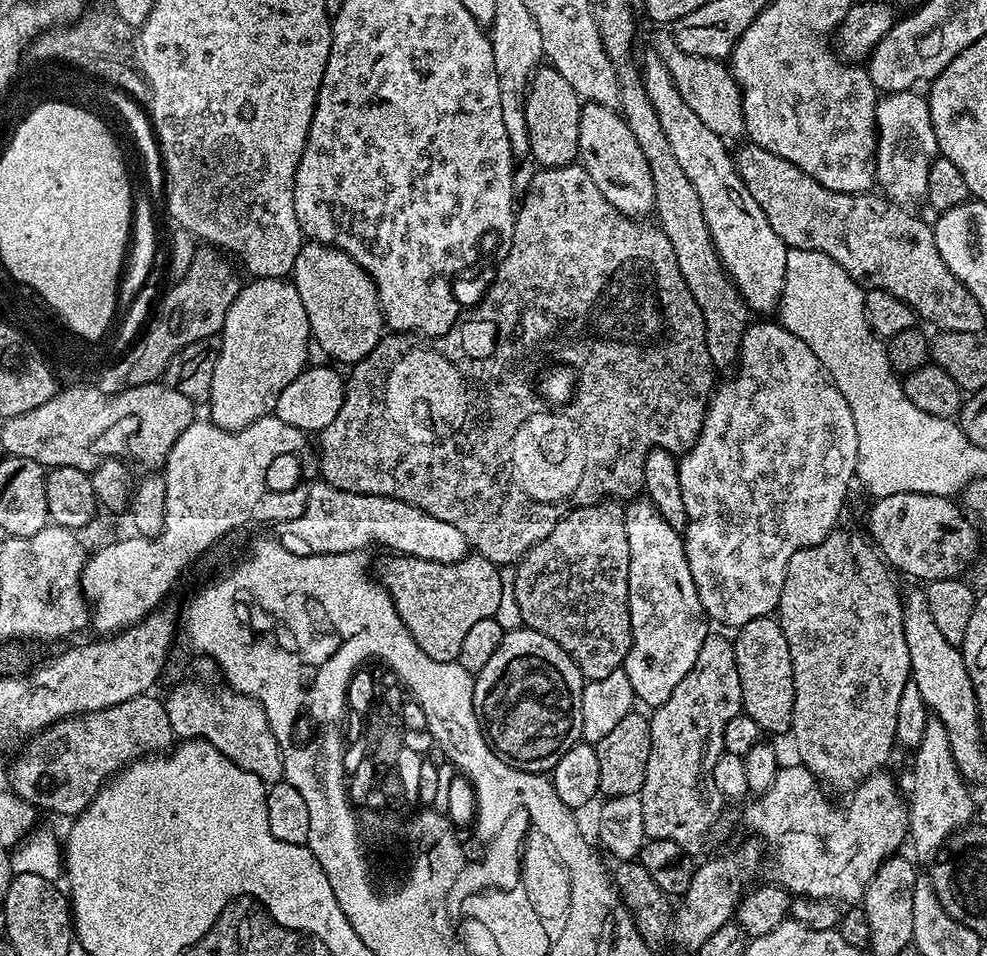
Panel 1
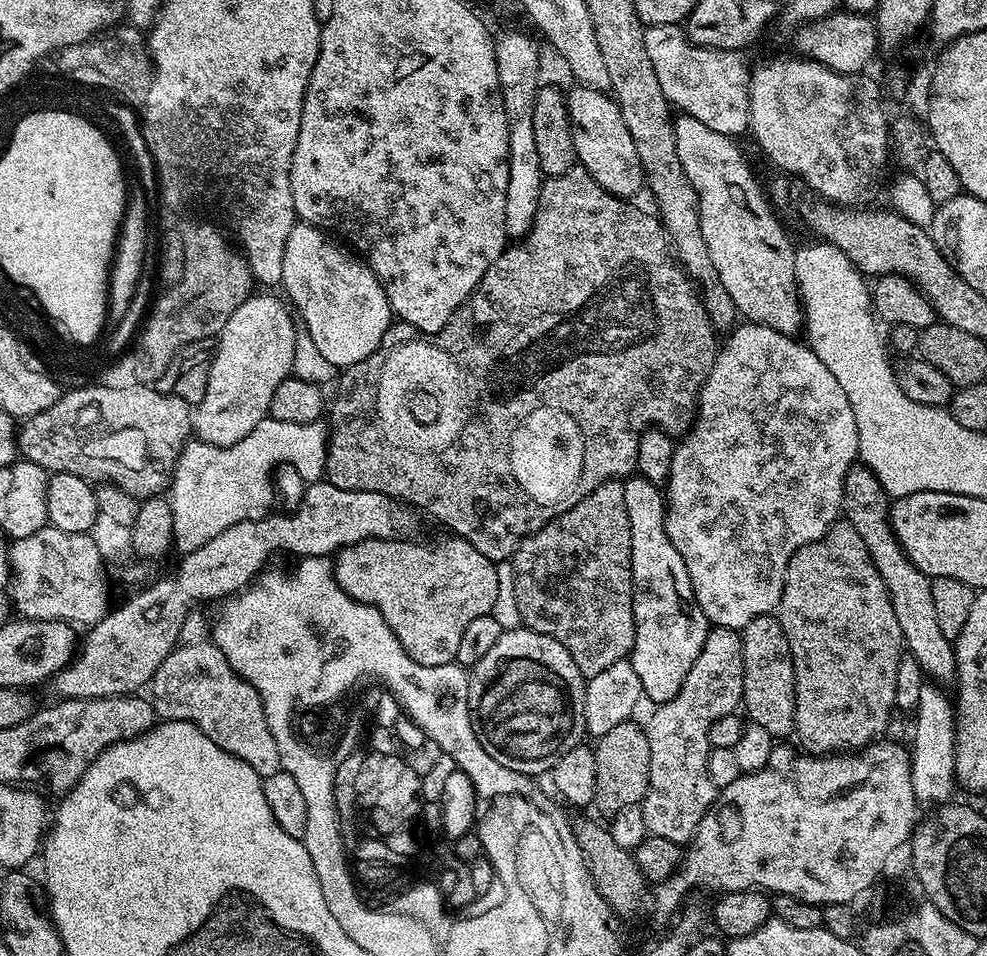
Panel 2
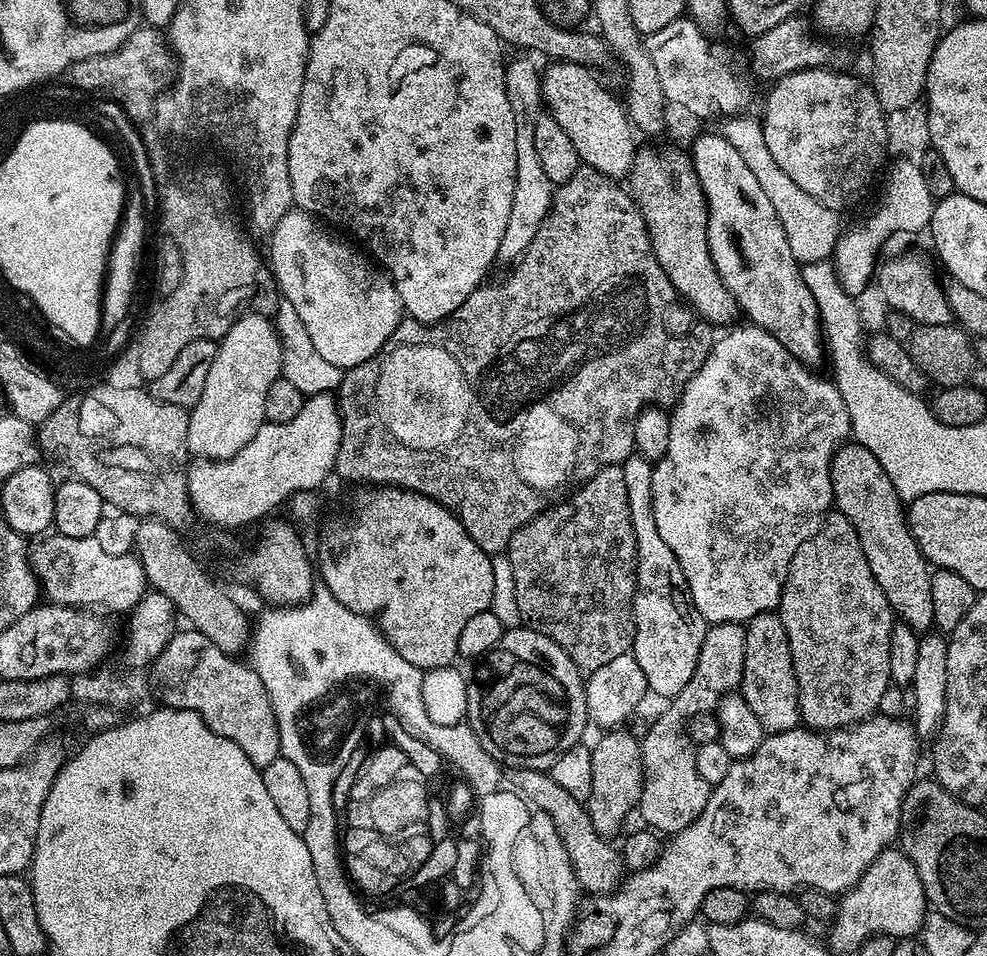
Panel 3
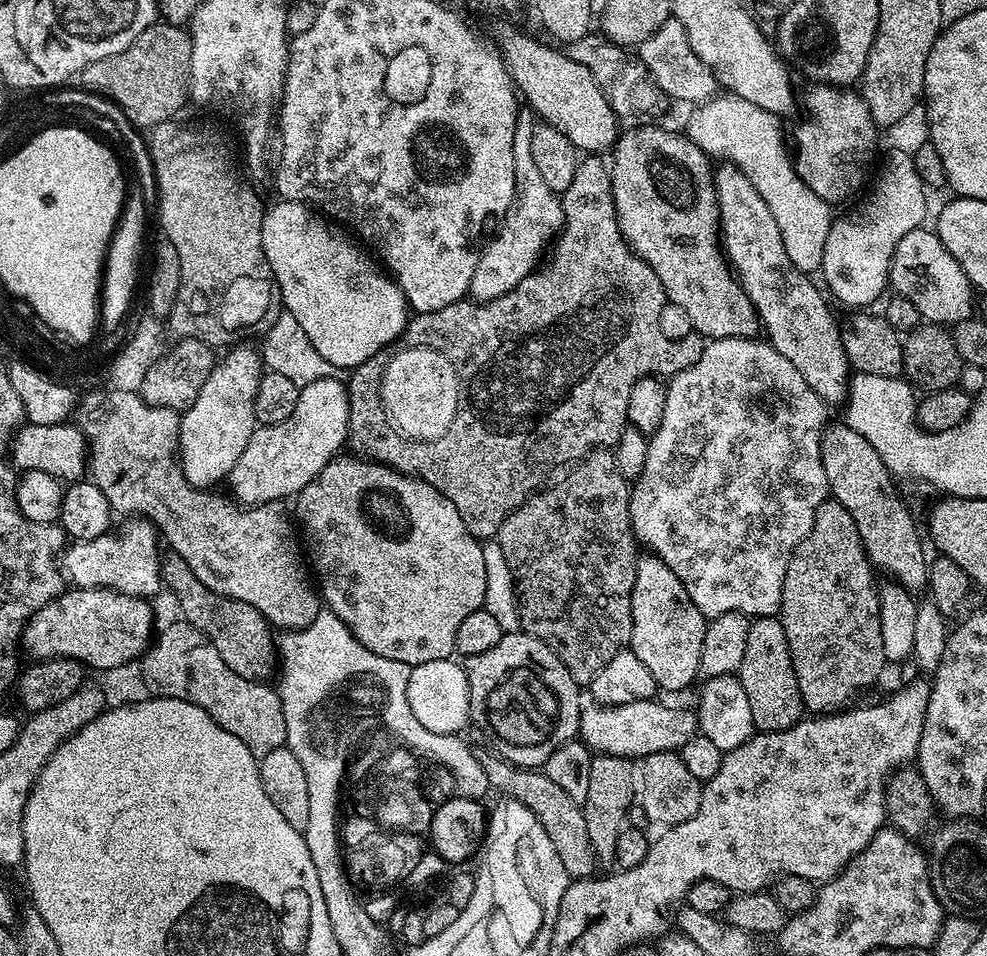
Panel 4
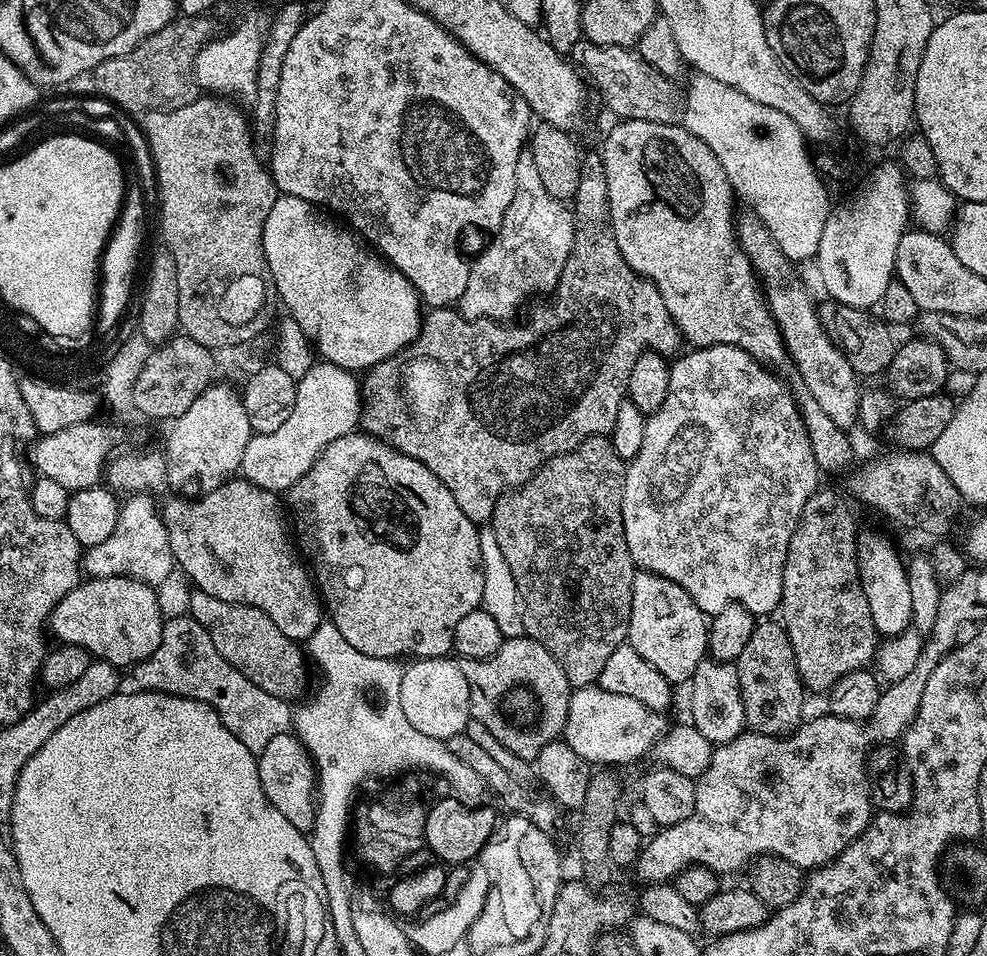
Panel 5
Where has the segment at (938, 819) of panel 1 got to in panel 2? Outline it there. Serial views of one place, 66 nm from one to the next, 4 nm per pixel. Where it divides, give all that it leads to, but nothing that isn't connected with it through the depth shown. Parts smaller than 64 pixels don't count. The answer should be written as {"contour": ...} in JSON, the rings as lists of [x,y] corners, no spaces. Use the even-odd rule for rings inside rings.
{"contour":[[[925,686],[921,690],[914,718],[916,718],[916,733],[912,736],[912,744],[910,743],[914,794],[921,805],[947,805],[953,799],[952,791],[957,791],[958,788],[954,766],[956,714],[949,693],[947,696],[940,688]]]}

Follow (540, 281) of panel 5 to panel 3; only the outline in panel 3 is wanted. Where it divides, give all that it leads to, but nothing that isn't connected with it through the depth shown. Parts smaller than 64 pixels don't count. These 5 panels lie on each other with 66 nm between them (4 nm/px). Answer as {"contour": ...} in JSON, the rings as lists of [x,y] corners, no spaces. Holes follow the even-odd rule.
{"contour":[[[520,54],[517,60],[509,59],[504,69],[504,81],[506,82],[506,98],[510,98],[510,106],[514,110],[514,158],[516,159],[516,177],[514,178],[514,202],[510,210],[510,222],[506,222],[506,234],[502,234],[502,246],[500,247],[499,259],[501,261],[515,262],[520,259],[520,255],[534,242],[534,234],[538,234],[538,226],[548,216],[548,211],[552,208],[552,198],[554,195],[554,185],[550,178],[546,178],[546,173],[542,170],[542,162],[538,158],[538,153],[534,150],[534,122],[542,114],[542,97],[540,95],[540,82],[542,79],[541,69],[536,69],[536,64],[532,60],[527,60],[527,55]]]}

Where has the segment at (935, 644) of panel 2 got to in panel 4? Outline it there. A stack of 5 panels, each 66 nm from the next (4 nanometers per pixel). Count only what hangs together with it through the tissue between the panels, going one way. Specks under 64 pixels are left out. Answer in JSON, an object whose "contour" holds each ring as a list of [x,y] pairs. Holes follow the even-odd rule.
{"contour":[[[846,422],[829,423],[820,433],[820,453],[822,470],[826,470],[826,482],[831,499],[850,510],[854,526],[862,538],[864,552],[873,569],[885,572],[889,581],[899,584],[908,592],[916,594],[928,582],[929,557],[924,557],[922,532],[916,529],[912,512],[900,501],[896,488],[892,485],[893,473],[878,458],[878,450],[862,438]]]}

